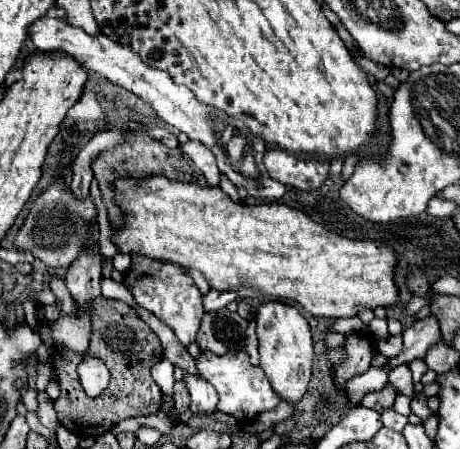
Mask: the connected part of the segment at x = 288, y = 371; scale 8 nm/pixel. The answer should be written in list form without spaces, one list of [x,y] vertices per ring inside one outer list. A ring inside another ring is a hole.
[[[266,302],[256,310],[256,334],[260,368],[266,372],[272,388],[276,390],[276,394],[280,394],[284,402],[298,404],[308,390],[314,360],[312,334],[306,318],[294,306],[282,302]]]

